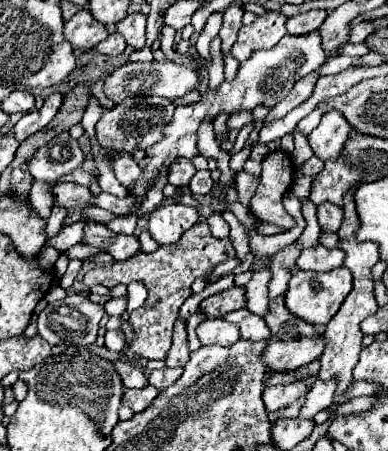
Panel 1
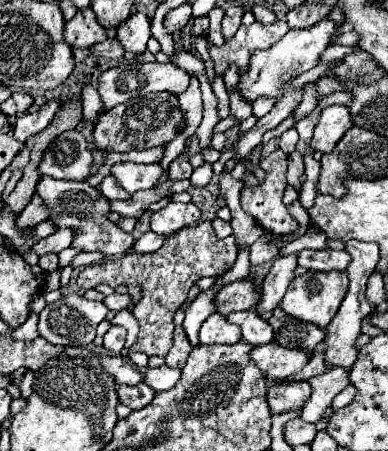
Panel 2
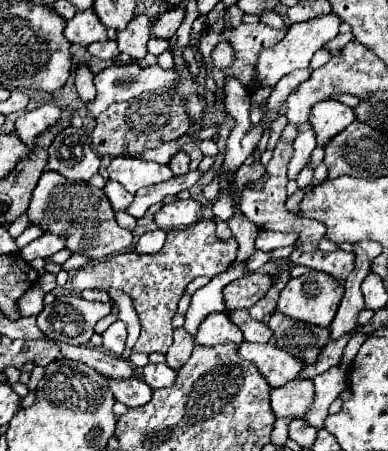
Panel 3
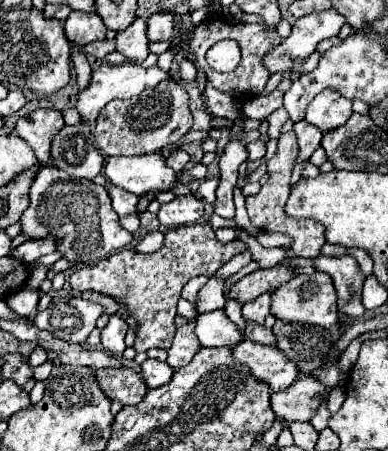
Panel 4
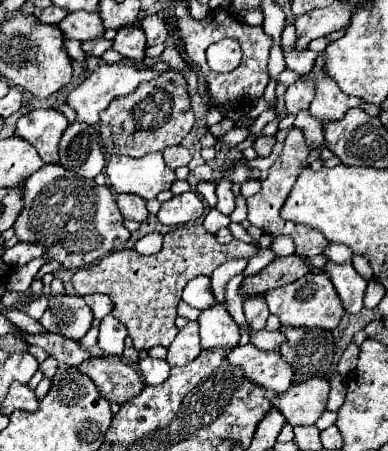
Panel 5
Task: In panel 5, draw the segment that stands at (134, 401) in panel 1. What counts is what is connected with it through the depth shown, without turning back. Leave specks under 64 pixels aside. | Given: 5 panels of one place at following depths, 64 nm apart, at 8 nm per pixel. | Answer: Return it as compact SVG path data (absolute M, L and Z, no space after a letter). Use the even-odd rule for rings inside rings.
M106 356L88 360L88 364L80 364L78 370L94 380L96 388L100 388L100 394L108 402L124 404L136 398L136 394L140 394L140 390L144 388L140 374L132 366L124 364L120 358Z

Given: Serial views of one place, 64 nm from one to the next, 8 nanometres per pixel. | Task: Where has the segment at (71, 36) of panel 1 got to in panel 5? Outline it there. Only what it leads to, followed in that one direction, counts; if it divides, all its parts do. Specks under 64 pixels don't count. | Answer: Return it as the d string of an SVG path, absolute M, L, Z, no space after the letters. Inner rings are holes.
M84 10L70 12L58 26L60 26L64 38L68 38L68 40L88 42L88 40L104 36L102 18L98 12L84 12Z

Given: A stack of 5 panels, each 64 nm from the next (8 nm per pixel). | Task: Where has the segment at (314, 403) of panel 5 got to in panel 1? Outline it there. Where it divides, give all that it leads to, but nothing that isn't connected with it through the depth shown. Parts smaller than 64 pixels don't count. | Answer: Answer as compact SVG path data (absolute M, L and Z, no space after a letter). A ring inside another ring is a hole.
M294 382L294 384L286 384L286 386L266 386L264 394L262 394L262 402L268 412L274 412L274 410L284 408L284 406L292 404L294 400L298 400L304 392L306 392L304 382Z

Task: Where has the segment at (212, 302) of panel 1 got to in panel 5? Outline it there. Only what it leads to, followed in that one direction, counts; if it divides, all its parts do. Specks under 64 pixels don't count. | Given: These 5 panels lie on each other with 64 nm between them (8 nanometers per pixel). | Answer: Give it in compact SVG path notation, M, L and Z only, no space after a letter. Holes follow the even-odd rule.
M296 254L286 256L286 258L276 258L270 266L266 266L256 276L246 276L244 282L240 284L240 290L246 296L264 294L272 288L286 286L288 282L294 282L308 272L310 272L310 266L302 258L298 258Z

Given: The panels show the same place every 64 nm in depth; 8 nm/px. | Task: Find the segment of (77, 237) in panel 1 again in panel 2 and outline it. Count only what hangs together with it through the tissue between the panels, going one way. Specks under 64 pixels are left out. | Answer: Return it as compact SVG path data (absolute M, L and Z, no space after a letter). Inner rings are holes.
M60 228L56 234L40 240L32 250L38 254L38 256L44 256L48 252L62 252L64 248L68 248L74 240L74 230L72 228Z

